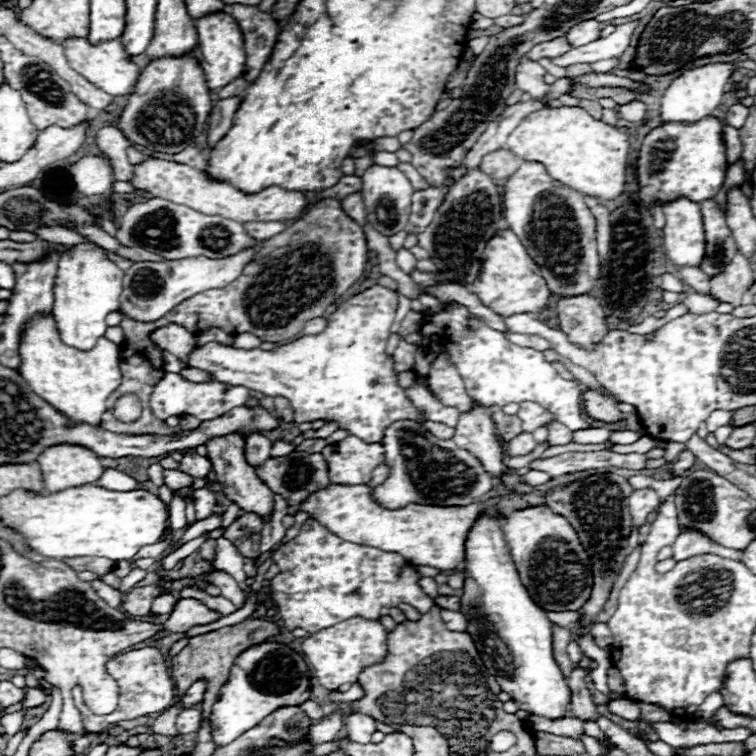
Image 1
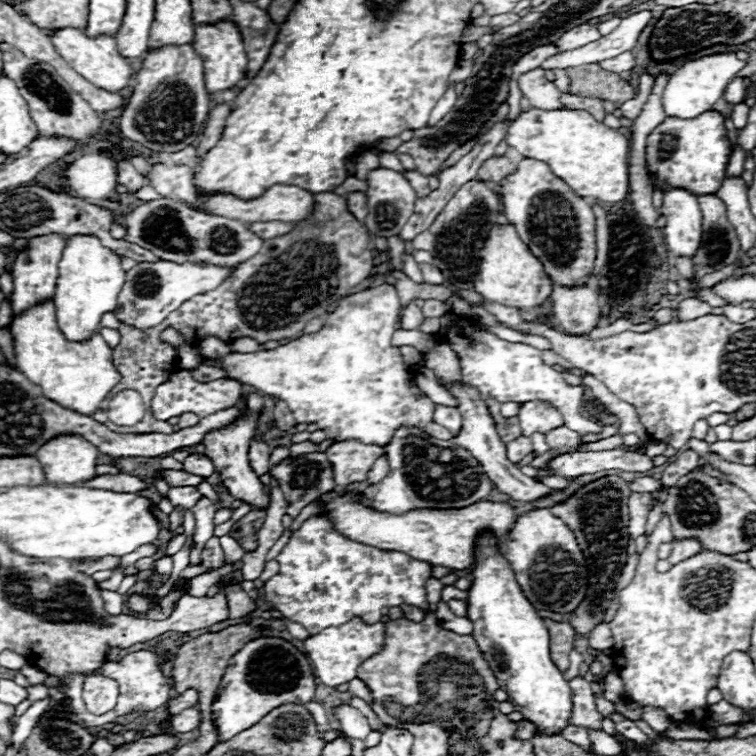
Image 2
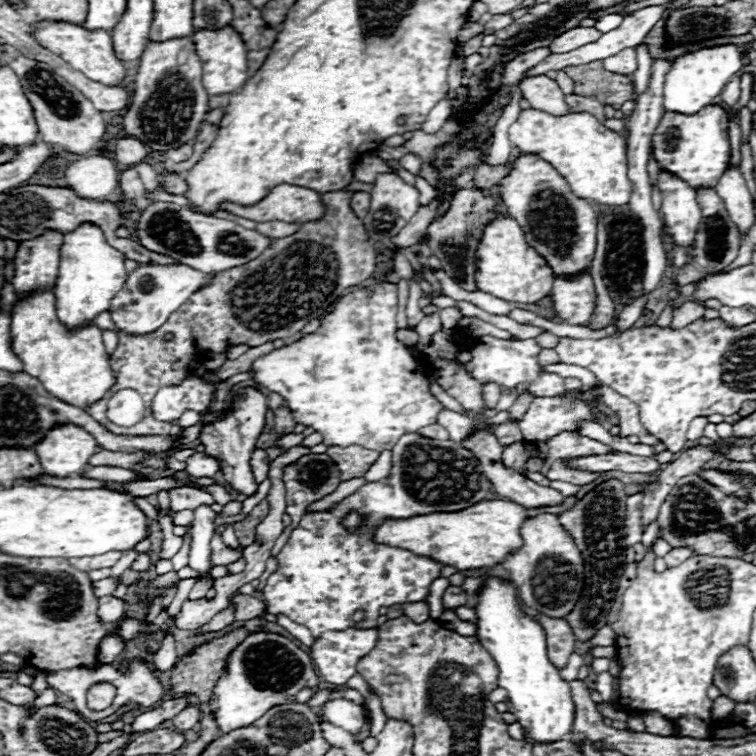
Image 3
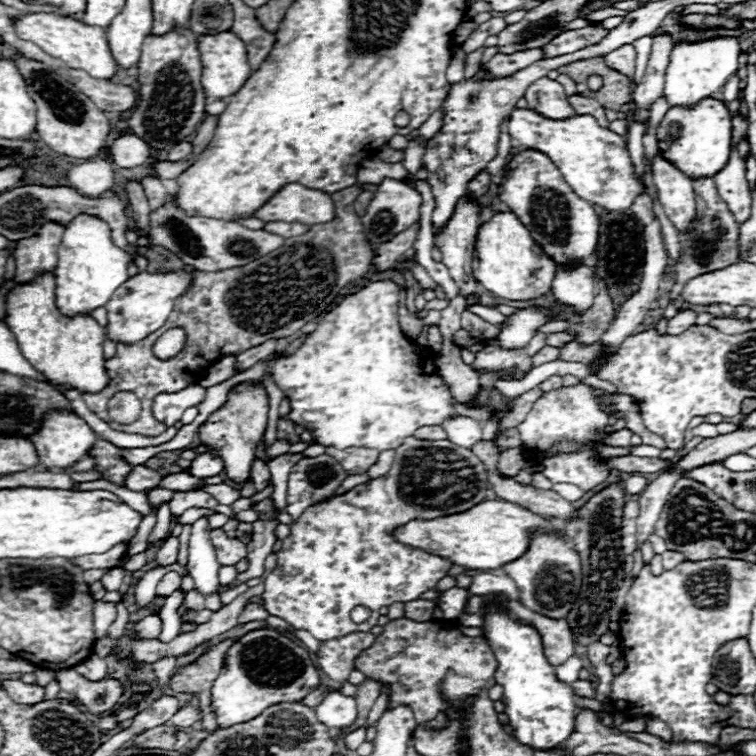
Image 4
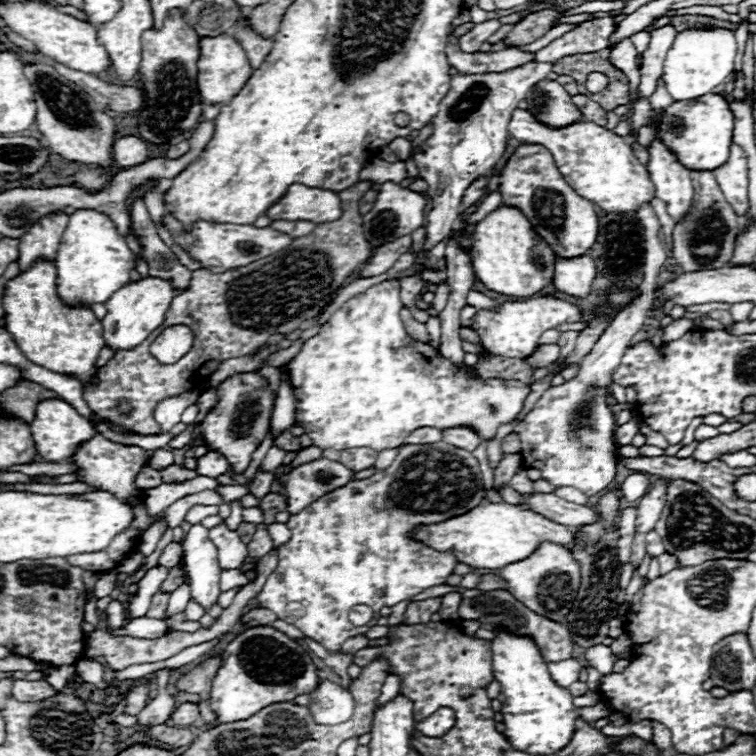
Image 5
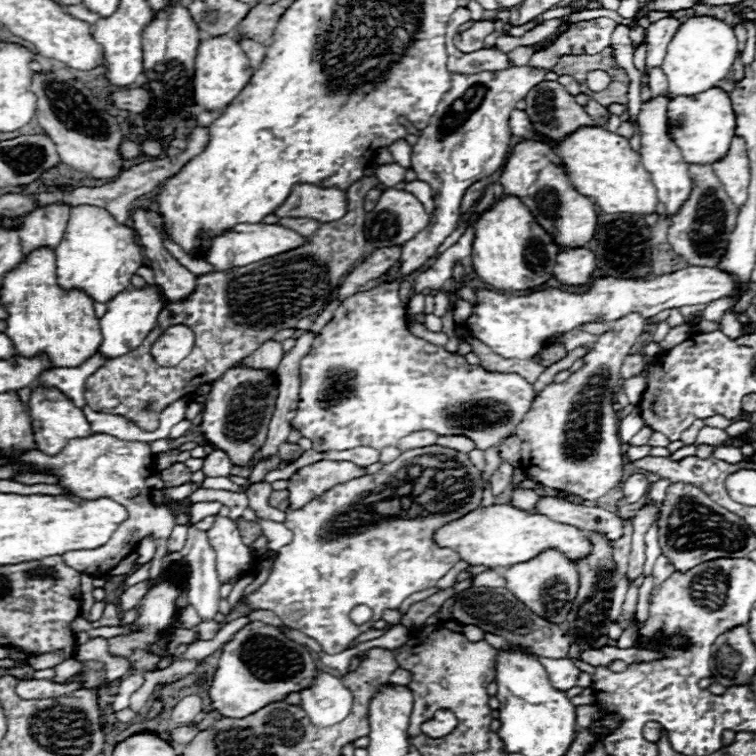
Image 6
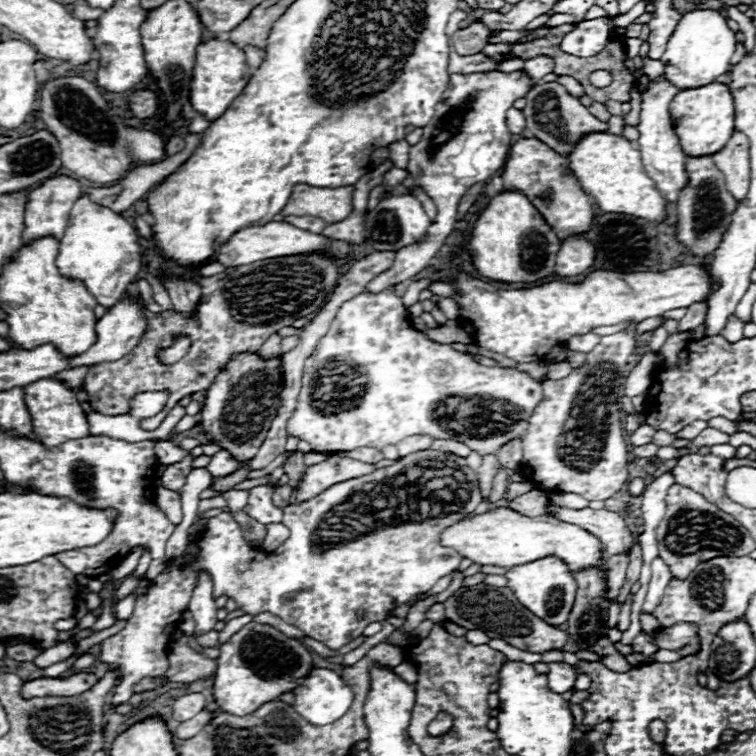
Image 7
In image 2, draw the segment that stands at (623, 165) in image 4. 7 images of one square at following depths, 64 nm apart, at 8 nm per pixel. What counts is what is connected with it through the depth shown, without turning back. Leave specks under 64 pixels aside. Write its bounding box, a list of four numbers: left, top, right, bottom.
[506,108,628,204]

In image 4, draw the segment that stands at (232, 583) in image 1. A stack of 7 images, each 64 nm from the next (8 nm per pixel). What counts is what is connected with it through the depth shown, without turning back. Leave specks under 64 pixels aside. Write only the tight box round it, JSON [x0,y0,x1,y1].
[238,604,270,624]

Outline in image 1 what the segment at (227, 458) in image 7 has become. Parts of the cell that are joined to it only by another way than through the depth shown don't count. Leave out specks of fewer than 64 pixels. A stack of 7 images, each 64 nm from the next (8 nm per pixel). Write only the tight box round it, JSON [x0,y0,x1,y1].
[180,454,212,478]

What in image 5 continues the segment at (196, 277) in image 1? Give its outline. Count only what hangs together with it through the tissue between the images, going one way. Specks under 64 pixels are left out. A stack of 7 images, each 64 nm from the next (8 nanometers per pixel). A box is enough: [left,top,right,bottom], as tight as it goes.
[102,276,174,352]

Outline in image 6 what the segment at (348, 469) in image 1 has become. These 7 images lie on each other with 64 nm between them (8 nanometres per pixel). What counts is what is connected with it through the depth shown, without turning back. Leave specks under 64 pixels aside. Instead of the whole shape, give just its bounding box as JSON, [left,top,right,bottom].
[324,446,380,466]

